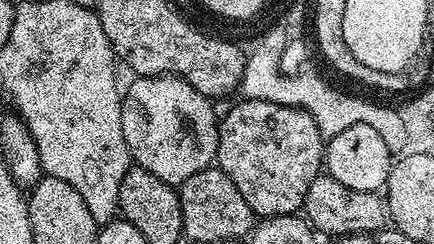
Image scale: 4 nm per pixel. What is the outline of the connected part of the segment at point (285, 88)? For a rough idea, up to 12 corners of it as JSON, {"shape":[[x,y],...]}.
{"shape":[[282,34],[248,52],[240,94],[302,107],[322,136],[371,125],[389,150],[411,135],[400,110],[336,91],[311,73],[282,80]]}

